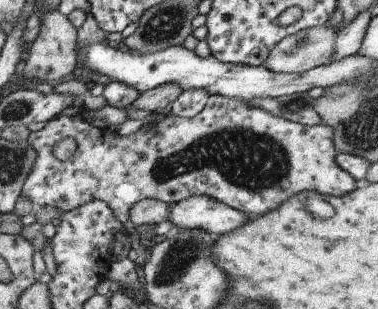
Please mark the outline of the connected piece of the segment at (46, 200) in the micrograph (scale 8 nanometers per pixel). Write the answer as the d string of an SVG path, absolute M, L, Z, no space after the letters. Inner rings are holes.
M214 94L204 109L193 118L166 115L150 124L148 132L138 130L128 136L111 133L100 126L91 125L79 115L63 113L49 121L38 132L31 132L30 146L38 152L36 166L30 172L23 196L42 206L56 206L62 211L74 210L93 202L106 202L120 222L130 222L131 211L137 203L147 199L160 200L166 204L182 202L192 196L210 196L234 209L251 216L260 216L282 206L288 198L300 192L314 192L322 196L344 196L358 188L358 182L340 167L336 156L334 130L327 125L309 126L288 121L252 106L242 98L229 98ZM72 138L77 143L75 153L65 162L56 160L52 148L56 142Z

